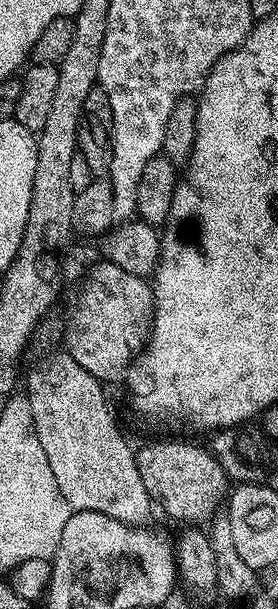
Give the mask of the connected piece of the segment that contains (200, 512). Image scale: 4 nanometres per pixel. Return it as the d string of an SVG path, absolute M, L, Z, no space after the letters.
M160 439L137 450L139 476L153 504L172 519L186 525L207 524L223 506L230 491L230 480L220 460L205 446L183 443L180 439Z

